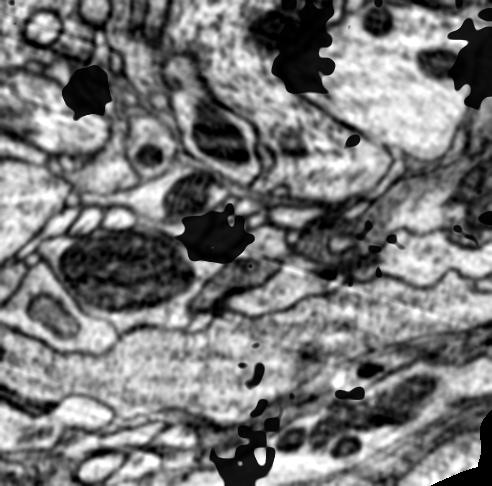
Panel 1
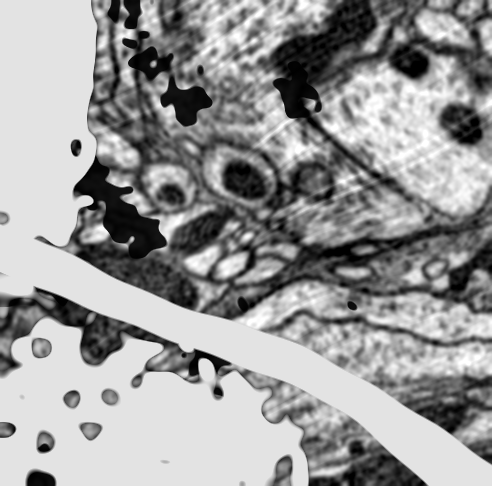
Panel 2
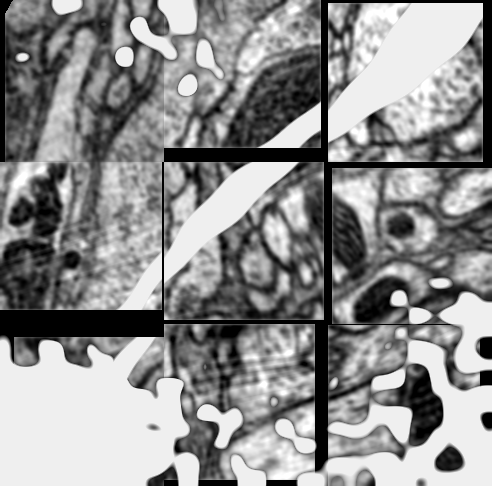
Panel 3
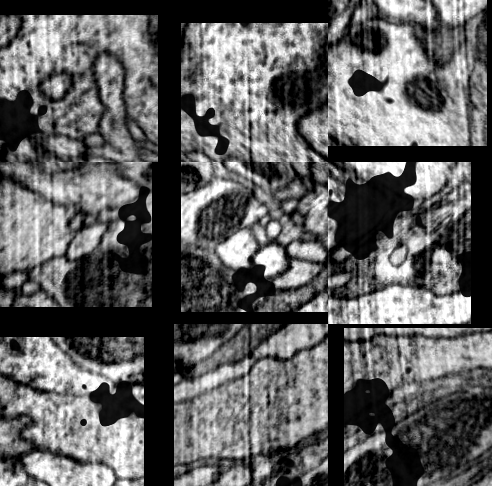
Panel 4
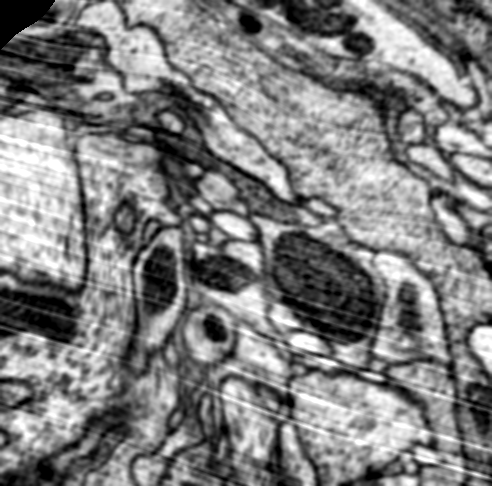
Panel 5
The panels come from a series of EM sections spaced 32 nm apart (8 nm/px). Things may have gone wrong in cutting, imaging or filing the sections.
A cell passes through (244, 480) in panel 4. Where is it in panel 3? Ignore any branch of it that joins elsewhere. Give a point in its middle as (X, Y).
(119, 89)

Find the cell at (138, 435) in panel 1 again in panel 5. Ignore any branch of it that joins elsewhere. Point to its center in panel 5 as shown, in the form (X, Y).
(432, 158)

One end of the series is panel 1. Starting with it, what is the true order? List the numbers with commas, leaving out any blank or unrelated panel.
1, 5, 3, 2, 4

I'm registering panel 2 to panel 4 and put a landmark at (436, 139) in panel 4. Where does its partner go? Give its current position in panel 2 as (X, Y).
(463, 172)

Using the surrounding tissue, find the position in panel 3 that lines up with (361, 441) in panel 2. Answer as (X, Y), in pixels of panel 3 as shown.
(75, 265)

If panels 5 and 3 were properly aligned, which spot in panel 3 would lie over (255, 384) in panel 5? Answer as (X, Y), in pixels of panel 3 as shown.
(438, 186)

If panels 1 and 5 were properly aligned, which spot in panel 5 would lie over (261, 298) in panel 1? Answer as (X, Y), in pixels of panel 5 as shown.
(264, 170)

